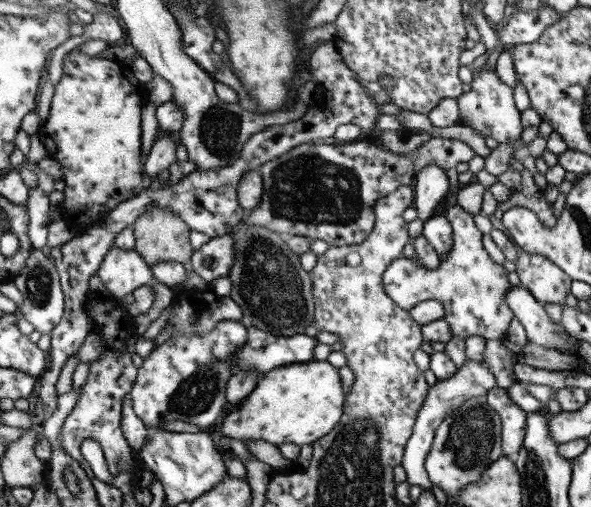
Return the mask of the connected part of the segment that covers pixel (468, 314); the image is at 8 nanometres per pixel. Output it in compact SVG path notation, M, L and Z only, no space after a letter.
M455 205L444 214L452 226L452 244L438 268L429 270L423 262L402 256L387 270L386 290L399 306L409 312L427 300L437 300L443 305L445 314L442 318L449 325L452 336L465 339L482 336L486 340L499 340L505 337L514 318L505 302L505 295L512 285L504 266L494 263L483 248L481 232L475 228L469 213Z

